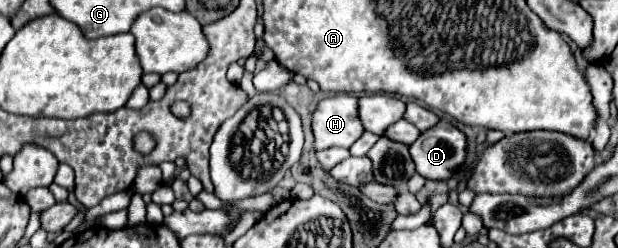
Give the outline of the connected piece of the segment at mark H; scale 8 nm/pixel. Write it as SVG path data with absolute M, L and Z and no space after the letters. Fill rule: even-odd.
M334 95L318 103L312 119L316 151L328 147L350 147L364 133L358 117L358 97Z

